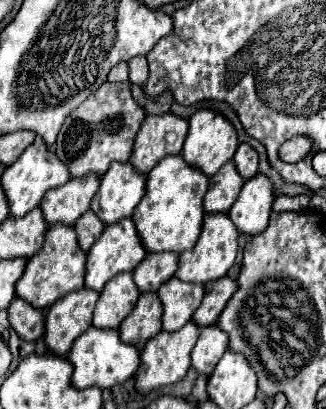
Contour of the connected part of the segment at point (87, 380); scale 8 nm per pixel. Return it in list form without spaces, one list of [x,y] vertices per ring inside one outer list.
[[[87,328],[87,332],[83,332],[67,360],[71,360],[73,364],[73,386],[77,390],[85,390],[85,388],[91,388],[91,386],[97,386],[101,390],[107,390],[107,388],[113,388],[115,384],[123,384],[127,378],[135,376],[137,368],[141,366],[141,356],[139,356],[139,350],[127,342],[121,340],[119,336],[119,330],[111,330],[111,328]]]

